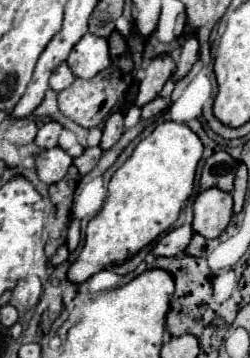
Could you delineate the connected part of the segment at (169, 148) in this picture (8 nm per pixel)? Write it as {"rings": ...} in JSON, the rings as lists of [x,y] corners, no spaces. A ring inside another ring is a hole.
{"rings":[[[166,120],[158,124],[150,136],[140,140],[132,156],[110,178],[108,198],[102,210],[88,222],[84,246],[68,268],[68,280],[72,280],[72,284],[82,284],[108,266],[124,264],[166,232],[192,194],[200,158],[202,142],[186,124]]]}

